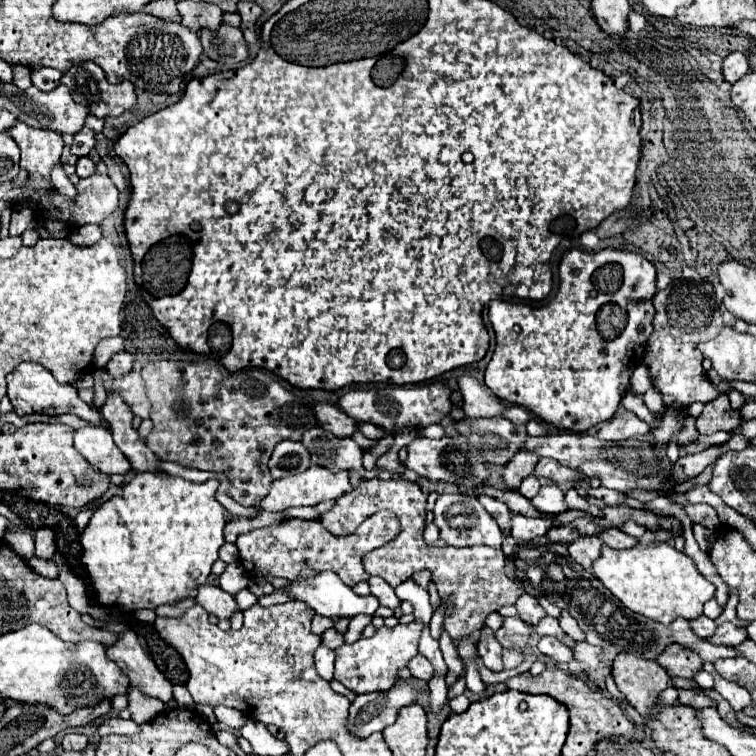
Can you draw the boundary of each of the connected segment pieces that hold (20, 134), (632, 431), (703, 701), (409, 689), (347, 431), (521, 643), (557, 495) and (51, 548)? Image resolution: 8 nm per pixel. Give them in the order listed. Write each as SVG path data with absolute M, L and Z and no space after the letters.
M16 122L8 134L14 138L14 142L22 150L20 168L24 168L28 174L42 174L46 180L50 180L50 170L60 164L62 154L62 136L52 130L38 130L28 124Z
M622 408L608 422L602 424L602 428L598 430L598 438L620 442L620 440L644 436L648 432L650 432L650 426L644 420L640 420L634 412Z
M680 690L680 704L702 710L702 708L716 708L716 702L704 694L698 694L694 690Z
M408 680L402 686L394 686L388 692L370 692L358 694L354 704L350 706L348 716L348 732L358 738L372 736L374 732L382 732L386 726L396 722L398 710L408 706L422 694L414 680Z
M316 404L314 408L316 418L322 428L332 432L338 438L352 438L358 430L358 422L350 416L346 416L338 406L334 404Z
M504 618L504 626L494 636L504 648L524 648L530 638L530 628L520 618Z
M554 482L544 484L540 488L540 492L532 498L532 504L544 514L560 514L560 512L568 510L568 506L564 502L564 490L560 490Z
M40 528L40 530L36 530L34 538L36 538L36 556L42 560L50 560L52 554L56 552L54 532L50 528Z

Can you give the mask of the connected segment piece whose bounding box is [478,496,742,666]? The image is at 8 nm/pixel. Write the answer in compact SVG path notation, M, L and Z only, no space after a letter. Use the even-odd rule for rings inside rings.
M480 496L478 500L504 532L502 550L506 554L506 574L508 574L508 578L514 580L516 584L520 584L534 598L544 596L548 602L560 606L562 610L564 608L570 610L570 614L578 620L580 628L586 632L586 642L602 648L602 662L606 666L612 666L614 658L620 652L632 652L632 654L640 654L648 660L656 660L656 656L664 648L668 648L670 644L676 644L676 642L698 652L698 656L704 662L716 662L720 658L742 656L734 646L710 644L708 640L694 636L688 620L684 620L684 618L678 618L670 626L664 626L664 624L650 620L642 614L630 612L626 606L622 606L620 602L614 600L610 590L604 588L604 584L592 574L592 570L582 568L580 564L576 564L570 558L568 548L564 544L548 544L548 548L536 548L536 550L530 550L526 544L512 544L510 510L506 508L506 504L498 502L496 498L490 498L490 496ZM520 550L522 550L522 554L520 554ZM536 556L540 556L540 558L536 558Z

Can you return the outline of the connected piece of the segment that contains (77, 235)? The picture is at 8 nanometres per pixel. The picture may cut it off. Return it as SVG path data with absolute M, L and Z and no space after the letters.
M84 224L82 228L78 228L74 234L68 234L68 240L74 246L92 246L102 238L102 230L100 226L92 226L92 224Z

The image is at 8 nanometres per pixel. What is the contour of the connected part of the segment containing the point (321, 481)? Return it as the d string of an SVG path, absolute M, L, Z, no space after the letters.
M310 466L302 474L274 480L274 488L260 502L260 510L280 512L292 506L316 506L352 492L348 472L332 474L322 466Z

